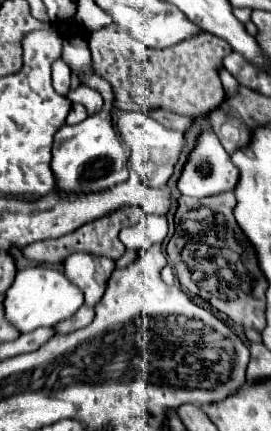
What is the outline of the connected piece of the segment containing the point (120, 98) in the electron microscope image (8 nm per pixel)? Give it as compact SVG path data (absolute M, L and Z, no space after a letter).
M111 23L101 31L87 33L87 41L93 53L93 71L111 83L115 93L113 105L121 111L167 109L179 115L203 115L223 102L225 92L215 87L215 77L219 77L217 71L233 49L213 33L201 31L179 45L155 51L131 39L123 29Z

